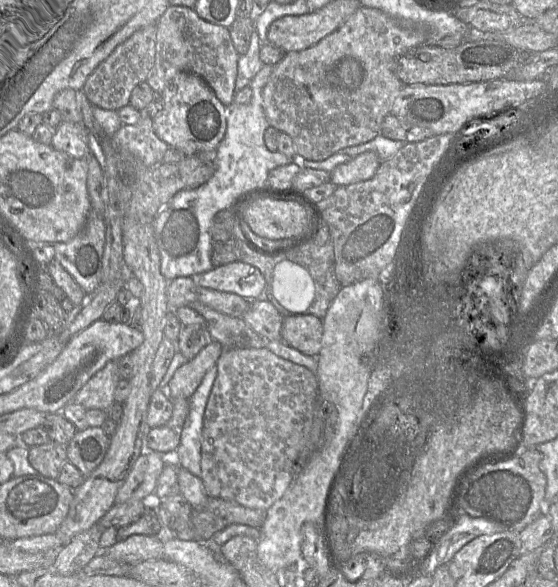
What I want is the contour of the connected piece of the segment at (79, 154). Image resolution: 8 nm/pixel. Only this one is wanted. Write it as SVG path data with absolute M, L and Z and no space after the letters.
M63 120L53 133L51 145L71 157L84 158L89 153L88 129L82 123Z

